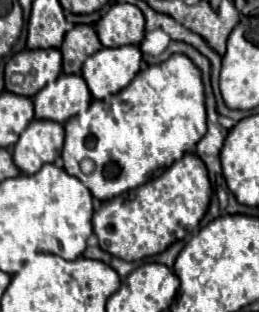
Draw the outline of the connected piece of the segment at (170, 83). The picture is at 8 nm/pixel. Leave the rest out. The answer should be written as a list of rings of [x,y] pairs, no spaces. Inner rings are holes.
[[[174,54],[160,64],[140,70],[124,90],[104,100],[92,100],[90,108],[72,116],[64,128],[64,170],[82,180],[94,198],[110,200],[146,184],[170,168],[174,160],[194,152],[196,142],[206,134],[202,74],[188,56]],[[84,158],[96,164],[92,174],[80,170]]]

